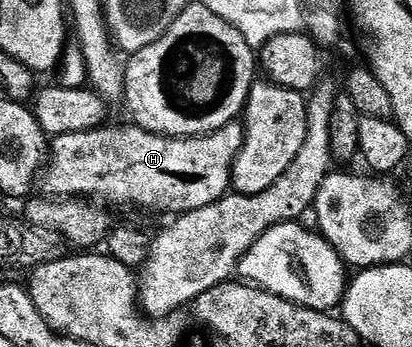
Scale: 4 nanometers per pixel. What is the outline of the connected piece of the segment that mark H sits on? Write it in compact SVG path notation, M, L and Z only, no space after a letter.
M239 122L228 123L208 135L191 137L155 135L135 125L108 126L101 125L94 131L57 135L51 140L38 179L39 186L44 186L45 196L83 197L89 201L103 201L105 204L133 203L148 211L169 211L169 216L175 217L185 211L202 209L229 194L232 187L232 163L244 143L244 129Z

